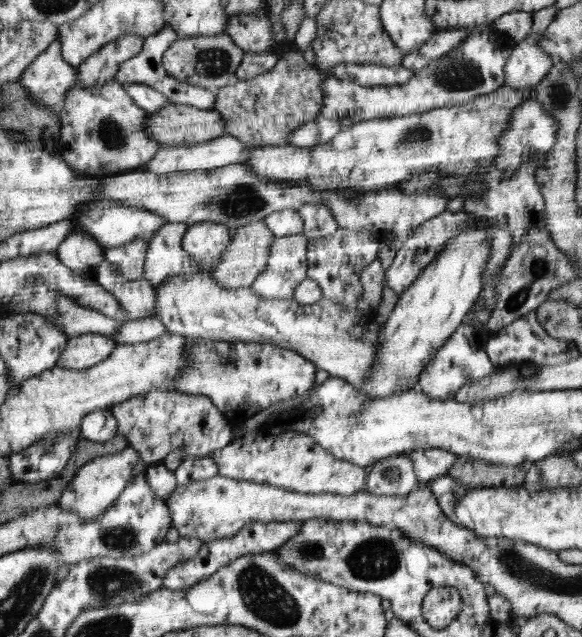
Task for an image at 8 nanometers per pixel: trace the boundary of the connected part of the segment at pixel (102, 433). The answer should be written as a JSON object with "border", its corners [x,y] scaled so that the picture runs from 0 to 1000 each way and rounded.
{"border":[[[191,641],[165,642],[139,659],[139,686],[163,694],[189,692],[203,683],[201,661]]]}

